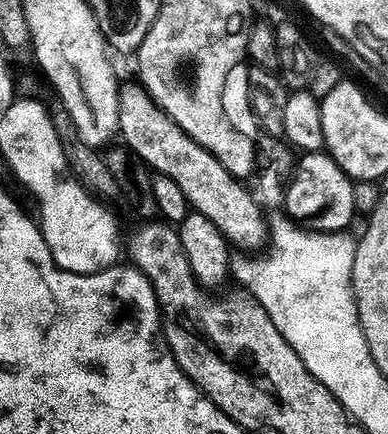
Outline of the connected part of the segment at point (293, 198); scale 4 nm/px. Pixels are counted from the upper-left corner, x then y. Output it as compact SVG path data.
M301 153L284 191L283 213L305 230L347 231L356 214L352 184L353 179L328 153Z

